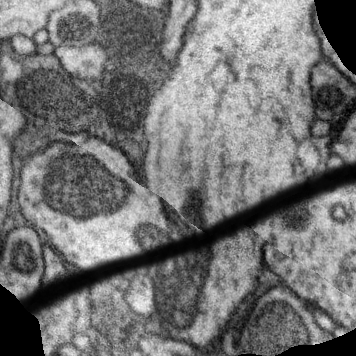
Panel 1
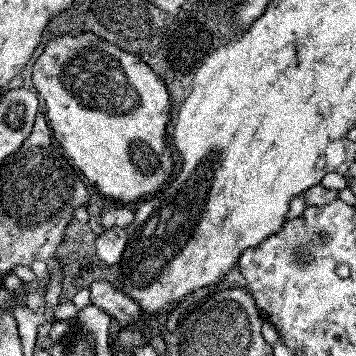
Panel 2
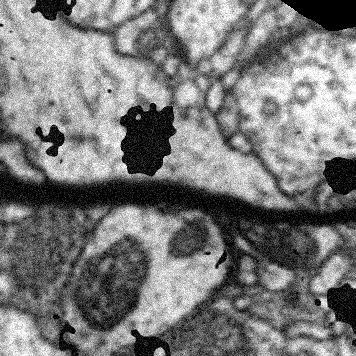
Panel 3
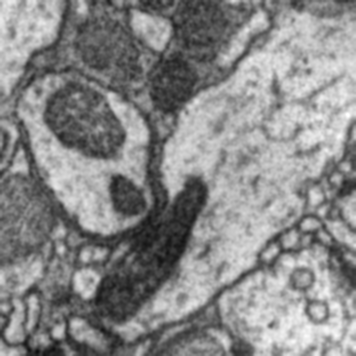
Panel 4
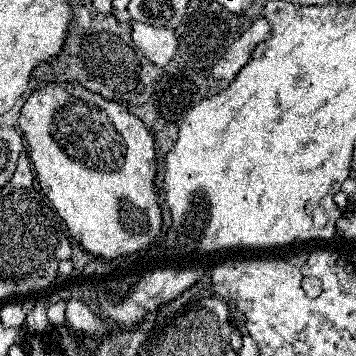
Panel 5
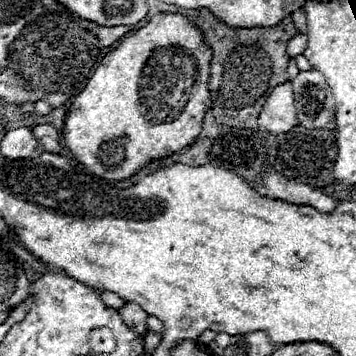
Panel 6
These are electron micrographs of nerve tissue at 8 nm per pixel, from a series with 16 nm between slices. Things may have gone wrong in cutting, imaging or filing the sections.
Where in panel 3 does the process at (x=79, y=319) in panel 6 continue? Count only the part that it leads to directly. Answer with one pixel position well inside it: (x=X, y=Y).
(x=355, y=107)

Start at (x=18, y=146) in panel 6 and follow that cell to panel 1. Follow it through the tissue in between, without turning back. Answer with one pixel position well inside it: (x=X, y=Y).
(x=141, y=297)

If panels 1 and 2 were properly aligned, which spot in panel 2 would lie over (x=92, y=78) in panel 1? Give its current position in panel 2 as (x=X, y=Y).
(x=165, y=10)

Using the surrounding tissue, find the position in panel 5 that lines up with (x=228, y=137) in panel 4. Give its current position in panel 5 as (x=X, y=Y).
(x=231, y=150)

